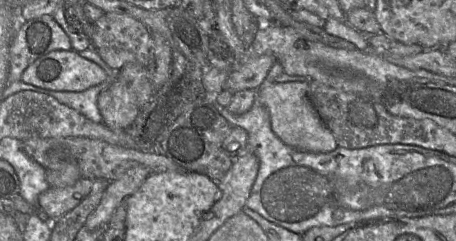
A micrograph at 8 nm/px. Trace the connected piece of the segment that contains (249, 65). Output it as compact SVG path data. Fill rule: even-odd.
M261 55L244 60L237 69L229 73L225 82L225 90L235 92L259 89L275 62L276 59L272 55Z

